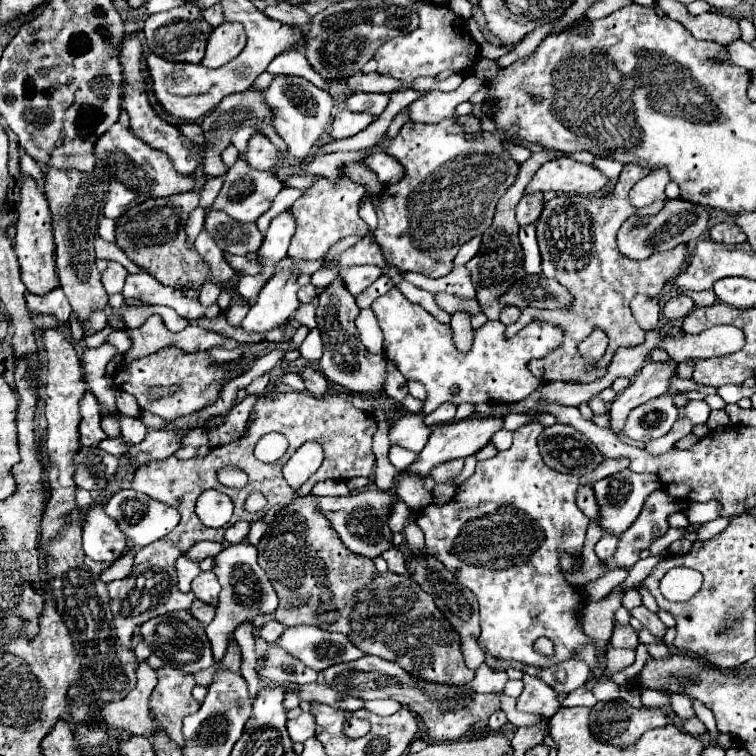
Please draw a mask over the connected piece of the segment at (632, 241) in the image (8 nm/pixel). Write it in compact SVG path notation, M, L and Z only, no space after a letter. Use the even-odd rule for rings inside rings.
M667 199L665 207L657 215L629 217L617 233L617 245L625 257L647 259L655 251L667 251L679 243L695 241L707 229L707 221L709 221L709 213L705 207L683 201L683 199Z

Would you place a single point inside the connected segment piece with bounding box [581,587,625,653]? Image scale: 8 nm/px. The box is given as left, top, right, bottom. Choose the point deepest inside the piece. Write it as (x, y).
(597, 619)

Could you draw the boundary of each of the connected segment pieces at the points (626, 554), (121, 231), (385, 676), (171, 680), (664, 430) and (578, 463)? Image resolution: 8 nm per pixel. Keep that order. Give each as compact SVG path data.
M665 489L653 491L647 497L637 521L621 535L615 557L605 561L609 565L609 569L613 569L613 567L631 569L639 561L639 553L643 549L647 549L655 539L659 539L667 533L667 529L669 529L667 517L675 511L681 511L681 507L683 507L683 501L669 497Z
M187 191L163 199L147 199L145 203L127 209L119 219L115 219L115 245L121 247L133 263L141 265L163 285L181 289L185 281L203 283L209 275L209 269L199 253L193 247L185 245L187 237L183 231L189 211L197 205L197 191Z
M361 657L353 663L339 663L323 671L325 679L333 689L359 697L359 699L395 699L407 707L413 709L417 717L423 719L427 725L427 733L437 743L453 743L459 741L459 737L469 733L469 727L479 721L487 719L491 713L499 711L499 697L493 693L475 693L469 685L463 687L449 687L449 685L435 685L427 681L411 679L405 669L401 669L397 663L383 661L379 657Z
M169 665L159 667L155 673L159 683L149 697L151 715L159 721L169 739L183 747L181 719L185 713L195 713L195 709L199 709L199 703L191 697L195 679L191 673L173 669Z
M661 395L649 403L643 403L629 415L623 433L633 439L647 443L651 439L659 439L667 435L677 421L677 407L673 407L671 395Z
M559 423L541 433L539 449L551 469L559 473L573 473L577 477L591 473L605 459L583 433L571 425Z

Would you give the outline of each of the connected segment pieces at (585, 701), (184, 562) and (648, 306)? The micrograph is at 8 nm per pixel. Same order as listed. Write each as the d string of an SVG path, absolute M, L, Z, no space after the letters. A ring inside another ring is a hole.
M579 687L575 691L571 691L565 699L565 707L577 707L577 705L585 705L585 707L593 707L597 703L597 699L593 697L591 691L587 691L585 687Z
M183 553L179 559L177 559L177 577L179 577L179 589L183 593L189 593L191 591L191 581L199 575L199 563L195 561L189 561L187 555Z
M637 295L631 303L631 311L641 329L653 331L657 327L657 321L659 321L659 301L657 299Z

